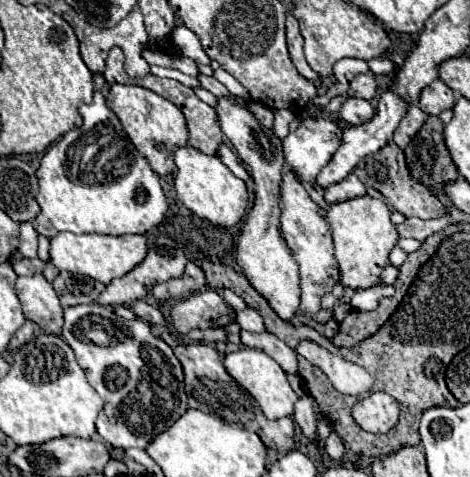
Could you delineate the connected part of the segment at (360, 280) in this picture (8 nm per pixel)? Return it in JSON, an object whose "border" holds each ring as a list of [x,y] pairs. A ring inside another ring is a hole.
{"border":[[[372,196],[350,198],[344,202],[330,204],[326,218],[332,226],[332,238],[336,248],[336,260],[340,264],[340,284],[350,286],[354,290],[372,288],[384,266],[388,264],[388,254],[398,242],[396,226],[390,222],[388,206]]]}

